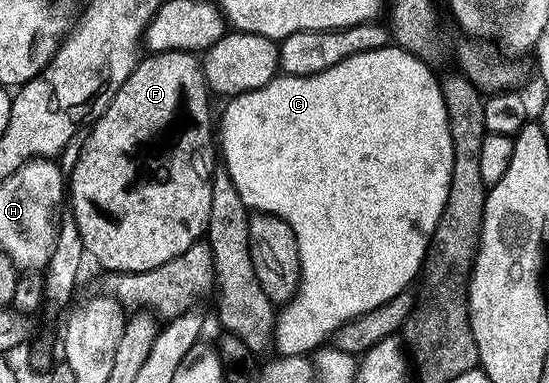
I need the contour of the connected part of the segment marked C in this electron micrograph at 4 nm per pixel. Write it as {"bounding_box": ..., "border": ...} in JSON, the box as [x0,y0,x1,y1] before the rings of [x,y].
{"bounding_box":[217,47,453,357],"border":[[[372,47],[364,53],[355,53],[349,59],[337,63],[320,73],[308,77],[276,76],[265,87],[238,94],[226,102],[223,118],[217,121],[217,145],[227,174],[241,195],[241,203],[256,213],[279,216],[293,229],[300,251],[300,279],[294,297],[277,313],[277,353],[281,357],[302,357],[316,352],[324,343],[330,342],[335,332],[347,321],[373,307],[381,307],[389,299],[408,288],[411,280],[420,276],[432,246],[431,236],[439,226],[443,208],[449,195],[449,183],[453,175],[453,138],[446,115],[445,99],[442,98],[440,78],[431,74],[432,66],[404,48]]]}

